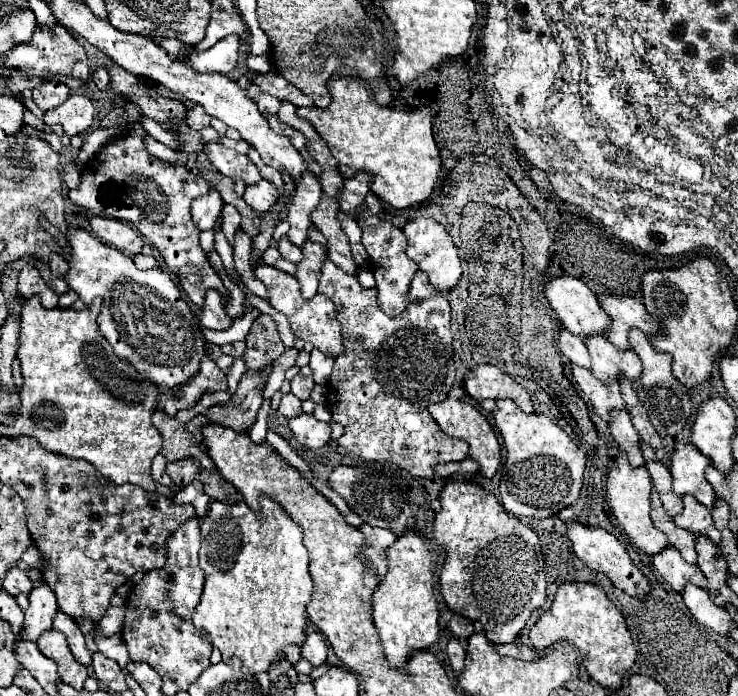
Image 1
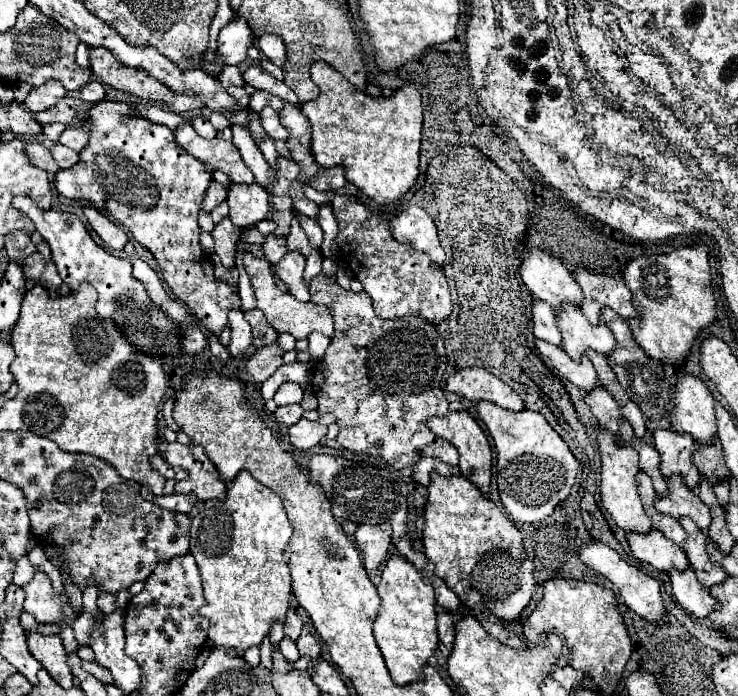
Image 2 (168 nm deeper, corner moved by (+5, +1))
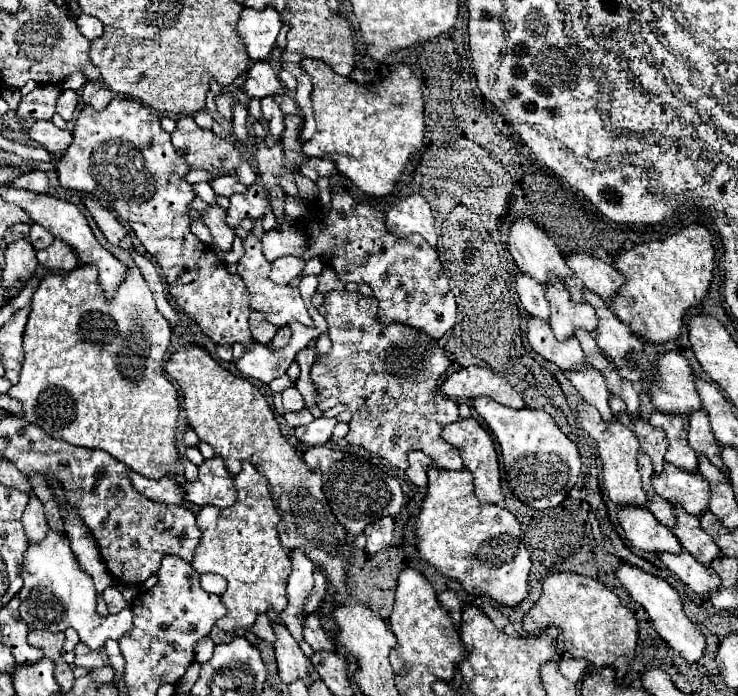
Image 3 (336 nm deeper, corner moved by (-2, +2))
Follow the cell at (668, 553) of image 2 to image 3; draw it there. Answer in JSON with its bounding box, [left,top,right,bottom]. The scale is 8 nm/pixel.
[617,506,683,552]

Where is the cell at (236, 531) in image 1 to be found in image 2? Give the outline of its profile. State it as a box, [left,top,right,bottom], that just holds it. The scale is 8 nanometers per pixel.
[190,471,292,655]

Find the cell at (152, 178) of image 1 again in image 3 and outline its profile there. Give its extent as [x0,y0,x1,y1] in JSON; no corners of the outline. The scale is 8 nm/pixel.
[57,100,253,348]

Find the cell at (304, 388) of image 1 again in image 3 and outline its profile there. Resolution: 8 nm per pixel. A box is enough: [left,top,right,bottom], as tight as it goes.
[283,386,305,412]

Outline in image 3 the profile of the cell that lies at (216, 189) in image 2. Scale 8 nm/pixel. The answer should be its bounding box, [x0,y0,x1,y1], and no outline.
[211,176,247,196]

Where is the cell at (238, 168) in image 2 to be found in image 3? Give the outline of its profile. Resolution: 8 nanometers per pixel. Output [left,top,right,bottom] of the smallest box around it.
[171,116,255,186]

